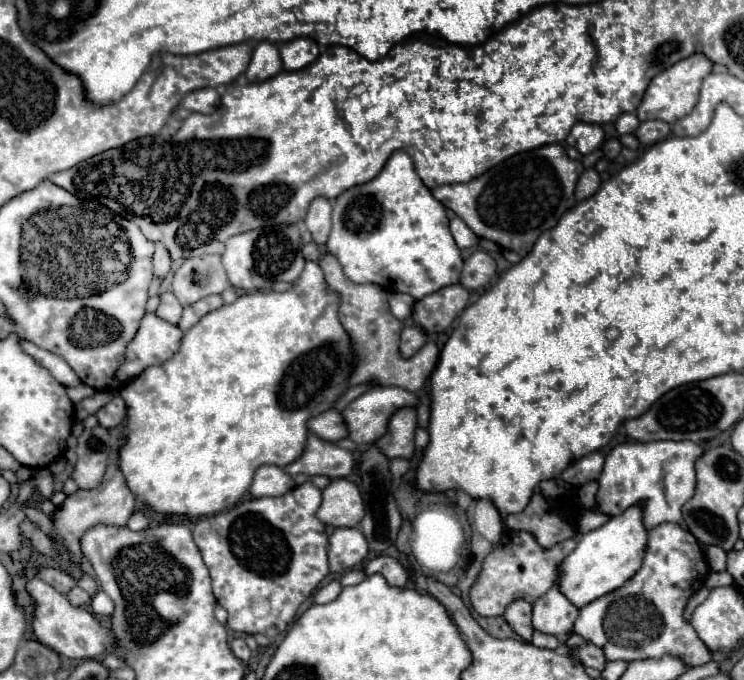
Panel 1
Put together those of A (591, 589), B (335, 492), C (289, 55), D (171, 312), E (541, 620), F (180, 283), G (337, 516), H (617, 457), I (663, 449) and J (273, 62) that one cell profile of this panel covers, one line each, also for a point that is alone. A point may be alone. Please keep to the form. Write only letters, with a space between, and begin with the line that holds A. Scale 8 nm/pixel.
A
B G
C
D
E
F
H I
J

